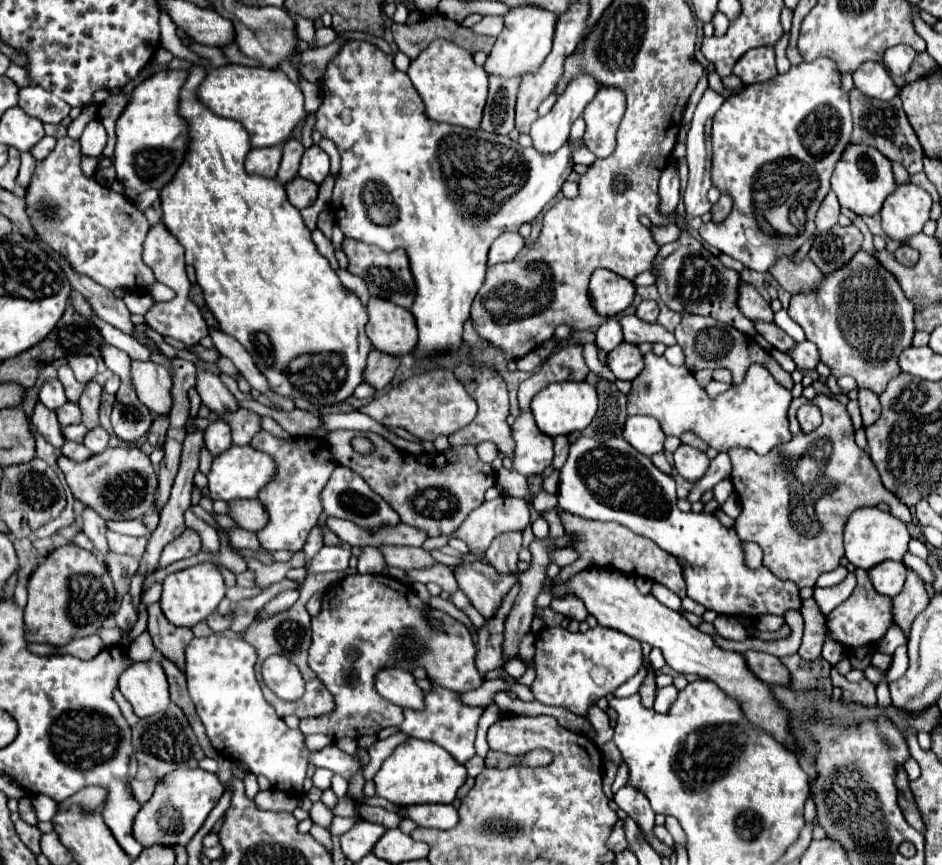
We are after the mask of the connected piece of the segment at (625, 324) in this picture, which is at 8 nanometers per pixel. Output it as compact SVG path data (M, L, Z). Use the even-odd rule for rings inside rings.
M622 316L620 324L624 330L624 340L630 344L642 344L642 342L662 342L666 346L676 344L674 334L670 334L660 324L648 324L636 316Z

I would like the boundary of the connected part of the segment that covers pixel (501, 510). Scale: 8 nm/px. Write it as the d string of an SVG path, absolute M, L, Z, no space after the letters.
M500 494L496 500L484 502L472 510L454 536L468 542L472 554L484 556L486 548L498 534L508 530L524 530L528 520L528 504L522 498Z

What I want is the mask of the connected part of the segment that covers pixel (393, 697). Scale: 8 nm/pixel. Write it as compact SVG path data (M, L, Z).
M386 668L380 670L376 678L376 690L388 702L410 708L410 710L424 710L424 692L418 688L414 676L404 670Z

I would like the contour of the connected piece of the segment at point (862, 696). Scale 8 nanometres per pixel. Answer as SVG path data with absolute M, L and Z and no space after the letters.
M832 670L830 676L832 676L832 684L842 690L844 702L854 702L854 704L862 704L862 706L874 706L876 704L876 688L866 678L852 684L844 676L840 676L836 670Z

